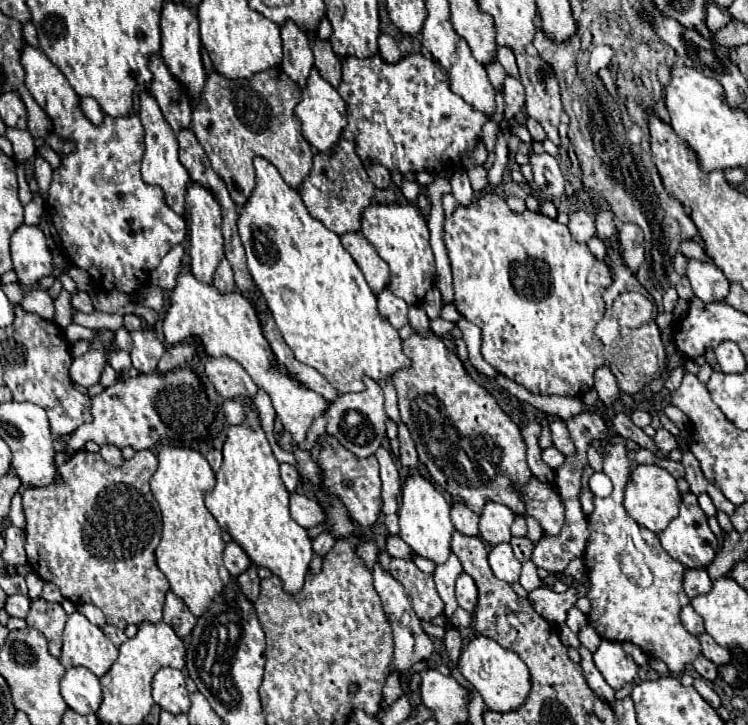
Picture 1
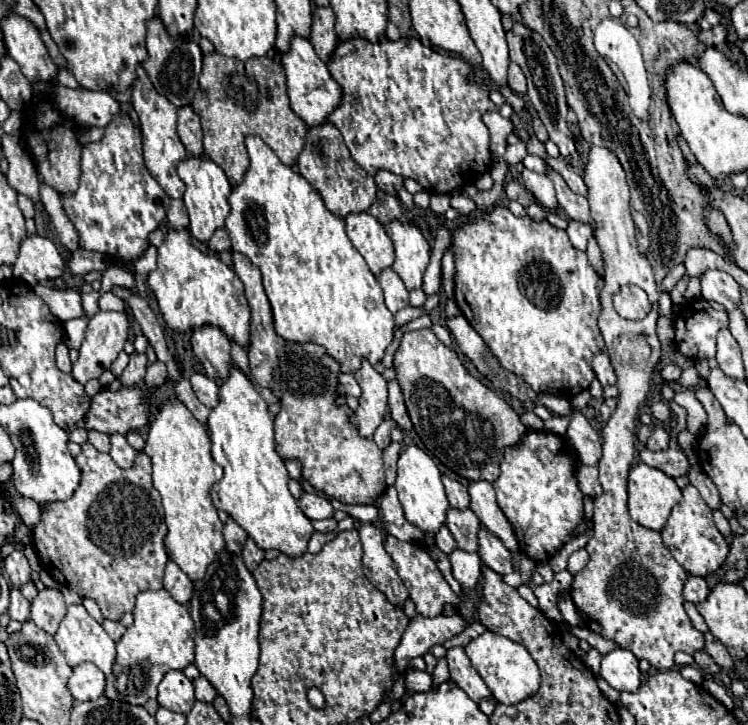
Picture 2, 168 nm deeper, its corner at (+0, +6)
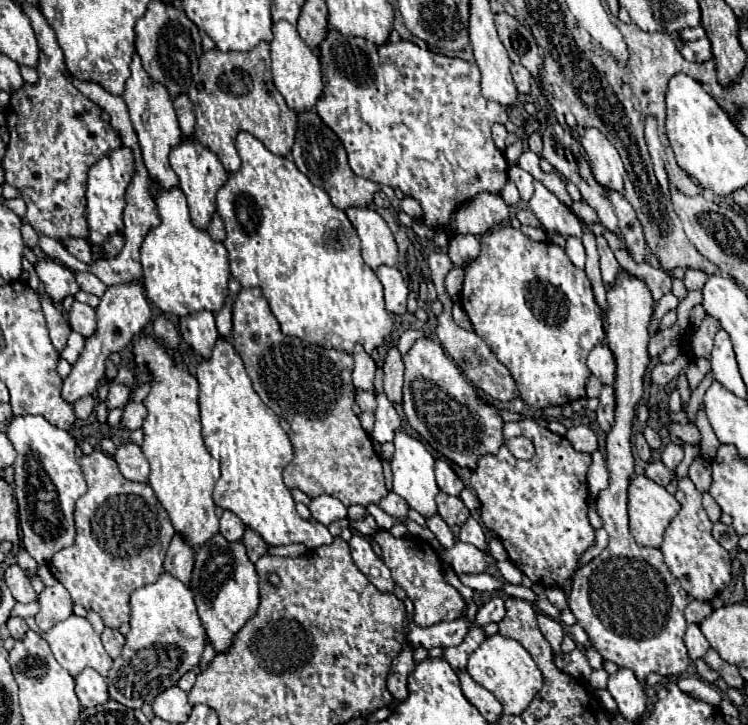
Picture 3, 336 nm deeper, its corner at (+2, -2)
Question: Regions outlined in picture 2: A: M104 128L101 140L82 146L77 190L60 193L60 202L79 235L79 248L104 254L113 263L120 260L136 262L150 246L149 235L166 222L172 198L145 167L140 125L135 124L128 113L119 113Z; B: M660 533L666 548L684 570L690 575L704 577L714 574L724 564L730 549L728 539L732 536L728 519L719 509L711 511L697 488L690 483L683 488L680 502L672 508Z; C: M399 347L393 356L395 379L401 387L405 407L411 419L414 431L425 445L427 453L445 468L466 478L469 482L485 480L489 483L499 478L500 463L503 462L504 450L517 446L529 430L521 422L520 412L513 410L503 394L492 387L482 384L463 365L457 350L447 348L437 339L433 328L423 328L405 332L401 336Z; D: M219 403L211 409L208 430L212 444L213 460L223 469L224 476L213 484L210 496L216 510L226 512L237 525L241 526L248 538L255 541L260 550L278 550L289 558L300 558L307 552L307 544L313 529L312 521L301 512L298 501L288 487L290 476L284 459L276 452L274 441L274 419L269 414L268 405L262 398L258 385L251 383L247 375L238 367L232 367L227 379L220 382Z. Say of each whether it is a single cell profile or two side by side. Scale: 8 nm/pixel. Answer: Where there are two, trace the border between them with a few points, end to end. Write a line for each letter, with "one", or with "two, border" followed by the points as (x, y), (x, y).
A: one
B: two, border (712, 511), (714, 525), (722, 535), (728, 538)
C: one
D: one

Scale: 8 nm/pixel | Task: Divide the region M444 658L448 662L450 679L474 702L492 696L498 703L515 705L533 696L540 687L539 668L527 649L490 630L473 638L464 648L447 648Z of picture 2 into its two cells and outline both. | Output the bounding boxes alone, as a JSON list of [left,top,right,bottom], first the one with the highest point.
[[465,630,540,705],[445,646,491,702]]

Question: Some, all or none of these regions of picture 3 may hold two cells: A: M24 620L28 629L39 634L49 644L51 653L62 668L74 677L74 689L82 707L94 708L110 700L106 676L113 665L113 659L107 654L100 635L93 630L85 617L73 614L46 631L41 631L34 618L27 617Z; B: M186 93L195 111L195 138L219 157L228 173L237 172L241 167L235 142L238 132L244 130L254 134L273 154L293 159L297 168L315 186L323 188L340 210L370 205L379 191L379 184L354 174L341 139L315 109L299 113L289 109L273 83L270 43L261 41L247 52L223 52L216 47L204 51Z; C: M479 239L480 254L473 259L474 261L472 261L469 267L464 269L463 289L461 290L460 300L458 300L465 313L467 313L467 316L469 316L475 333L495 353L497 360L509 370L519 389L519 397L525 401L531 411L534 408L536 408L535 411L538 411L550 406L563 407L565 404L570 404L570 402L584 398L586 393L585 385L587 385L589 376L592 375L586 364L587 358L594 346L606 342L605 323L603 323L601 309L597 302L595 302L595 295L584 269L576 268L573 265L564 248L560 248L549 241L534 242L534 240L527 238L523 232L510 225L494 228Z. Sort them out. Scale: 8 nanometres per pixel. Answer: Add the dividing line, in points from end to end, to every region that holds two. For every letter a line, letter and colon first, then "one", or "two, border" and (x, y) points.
A: two, border (74, 677), (88, 666), (96, 669), (105, 677)
B: two, border (297, 113), (294, 142), (290, 147), (289, 155)
C: one

